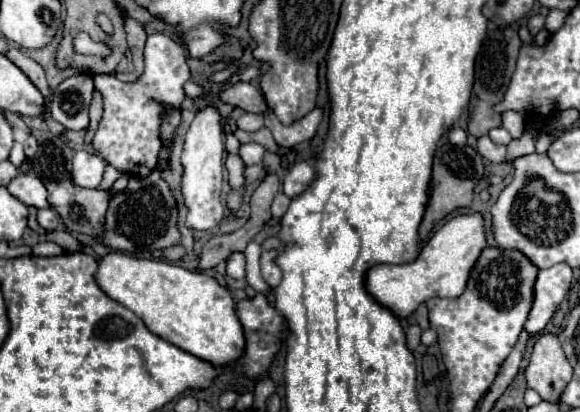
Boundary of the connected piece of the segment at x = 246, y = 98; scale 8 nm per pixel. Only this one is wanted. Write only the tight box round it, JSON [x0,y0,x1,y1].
[222,83,266,113]

